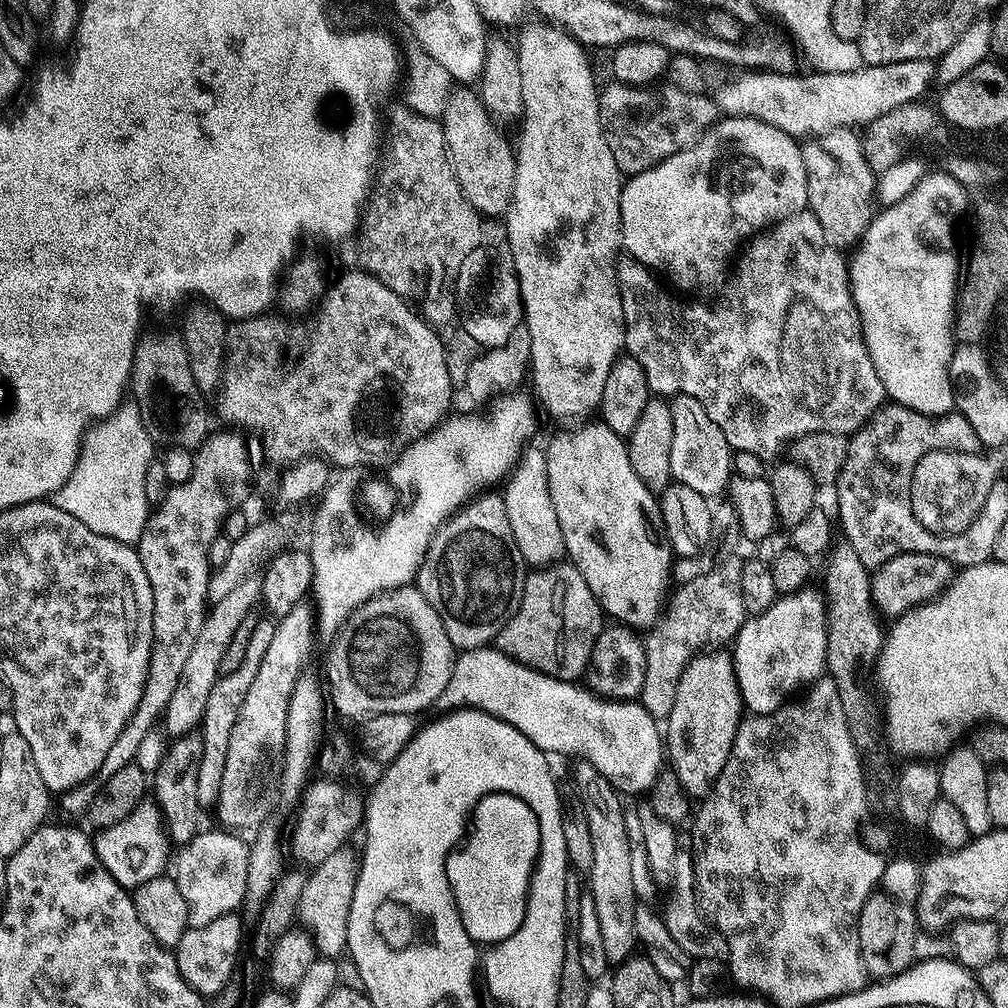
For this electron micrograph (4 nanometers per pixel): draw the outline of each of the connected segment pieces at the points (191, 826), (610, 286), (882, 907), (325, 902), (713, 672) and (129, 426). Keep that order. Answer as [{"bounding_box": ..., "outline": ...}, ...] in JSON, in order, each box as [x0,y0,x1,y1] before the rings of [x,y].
[{"bounding_box":[154,730,204,846],"outline":[[[193,730],[171,741],[168,753],[160,760],[154,776],[154,793],[166,821],[166,827],[173,845],[183,846],[191,842],[196,833],[201,831],[200,812],[202,806],[198,802],[198,766],[202,766],[204,753],[204,737]]]},{"bounding_box":[511,22,624,416],"outline":[[[543,22],[528,24],[520,32],[520,50],[515,53],[518,68],[521,71],[521,100],[528,109],[528,132],[524,131],[524,147],[515,155],[516,177],[514,178],[513,209],[511,211],[511,249],[513,251],[514,270],[520,283],[523,300],[523,323],[530,330],[530,376],[536,382],[535,395],[540,395],[539,403],[548,407],[552,416],[578,416],[597,407],[602,398],[602,386],[606,386],[606,374],[610,374],[612,363],[620,359],[624,348],[624,311],[620,297],[620,283],[616,277],[616,262],[622,255],[622,237],[620,235],[620,190],[622,173],[610,154],[610,146],[604,137],[600,121],[600,97],[598,83],[592,77],[592,68],[584,57],[585,49],[573,37],[564,40],[560,32],[548,32]]]},{"bounding_box":[856,894,918,982],"outline":[[[883,894],[869,896],[860,911],[856,933],[860,943],[860,957],[869,977],[876,976],[872,978],[883,982],[913,967],[917,959],[914,944],[918,935],[918,925],[912,904],[904,904]]]},{"bounding_box":[298,846,360,958],"outline":[[[340,846],[324,862],[315,865],[298,904],[299,917],[306,922],[304,924],[313,937],[317,951],[326,958],[339,957],[347,949],[350,902],[353,901],[354,886],[360,876],[360,856],[357,849],[355,852],[350,846]]]},{"bounding_box":[666,650,742,798],"outline":[[[704,650],[689,660],[682,670],[678,690],[674,694],[674,706],[670,710],[666,721],[666,752],[671,758],[672,768],[689,797],[703,798],[712,791],[712,785],[722,774],[722,766],[732,753],[736,731],[742,719],[742,701],[740,687],[736,681],[736,668],[732,664],[732,657],[724,650]]]},{"bounding_box":[51,402,154,545],"outline":[[[121,402],[83,433],[80,450],[76,455],[76,465],[65,483],[52,493],[51,503],[56,504],[58,510],[66,510],[66,514],[74,514],[74,518],[78,518],[82,526],[90,526],[94,534],[114,538],[123,544],[139,545],[140,535],[150,511],[150,499],[146,494],[146,468],[154,457],[152,444],[154,445],[154,437],[144,425],[140,407],[135,402]]]}]

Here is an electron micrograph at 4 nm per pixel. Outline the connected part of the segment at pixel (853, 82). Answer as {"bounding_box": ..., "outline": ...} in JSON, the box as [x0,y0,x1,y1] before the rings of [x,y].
{"bounding_box":[714,60,937,138],"outline":[[[931,60],[870,64],[857,72],[817,71],[812,84],[799,80],[796,74],[744,70],[714,92],[714,99],[724,116],[753,116],[778,126],[787,136],[802,138],[806,132],[816,134],[829,128],[855,129],[890,110],[916,102],[928,83],[933,83],[936,70],[937,65]]]}

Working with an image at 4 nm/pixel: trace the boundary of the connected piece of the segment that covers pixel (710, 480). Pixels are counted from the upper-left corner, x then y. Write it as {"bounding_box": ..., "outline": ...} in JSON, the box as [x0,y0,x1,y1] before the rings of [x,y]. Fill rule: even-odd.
{"bounding_box":[670,395,734,498],"outline":[[[682,395],[671,397],[670,418],[674,418],[674,446],[670,446],[670,470],[673,481],[682,486],[690,486],[690,490],[698,490],[698,494],[709,498],[715,498],[719,492],[723,493],[733,471],[734,455],[734,449],[726,442],[726,434],[722,434],[722,430],[714,426],[710,414],[706,414],[706,406],[702,406],[698,398]]]}

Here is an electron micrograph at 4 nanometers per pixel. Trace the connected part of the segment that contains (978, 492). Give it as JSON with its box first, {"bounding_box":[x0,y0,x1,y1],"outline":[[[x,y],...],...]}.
{"bounding_box":[911,451,998,536],"outline":[[[931,451],[915,464],[911,475],[911,510],[926,530],[940,536],[952,536],[969,528],[998,478],[993,464],[983,456],[973,452]]]}

